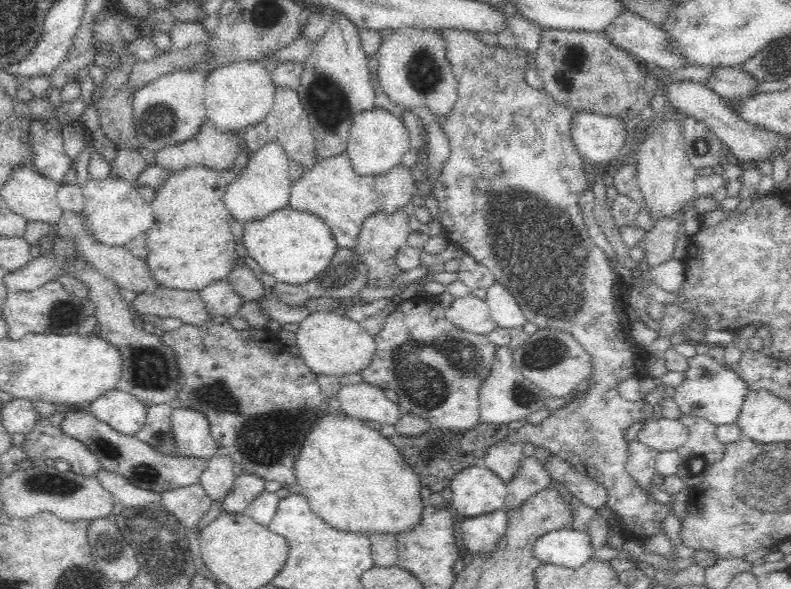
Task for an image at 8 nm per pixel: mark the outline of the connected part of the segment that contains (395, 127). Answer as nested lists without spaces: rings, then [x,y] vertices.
[[[374,107],[353,116],[351,129],[347,138],[346,153],[356,175],[373,176],[389,173],[397,167],[409,149],[409,136],[402,118],[392,112]]]

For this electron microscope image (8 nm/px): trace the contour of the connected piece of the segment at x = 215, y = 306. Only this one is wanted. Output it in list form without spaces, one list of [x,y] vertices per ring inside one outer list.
[[[218,280],[199,292],[206,310],[210,315],[226,316],[228,319],[237,316],[237,310],[244,302],[235,294],[229,281]]]

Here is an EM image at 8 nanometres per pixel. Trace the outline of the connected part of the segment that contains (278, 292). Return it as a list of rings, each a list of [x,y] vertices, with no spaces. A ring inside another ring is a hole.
[[[338,248],[332,264],[328,266],[328,271],[320,274],[314,280],[310,280],[302,286],[292,286],[290,284],[283,284],[282,282],[276,283],[274,286],[274,294],[280,301],[286,303],[291,307],[300,306],[309,299],[314,298],[331,298],[331,299],[344,299],[349,297],[356,297],[358,292],[368,285],[368,266],[359,260],[359,255],[356,249]]]

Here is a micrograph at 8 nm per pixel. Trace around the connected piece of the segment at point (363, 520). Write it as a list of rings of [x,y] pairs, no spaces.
[[[328,409],[320,413],[301,444],[294,472],[297,484],[302,488],[301,493],[307,498],[312,511],[342,532],[356,532],[366,537],[388,534],[398,538],[420,522],[424,504],[417,473],[405,463],[403,455],[388,437],[384,437],[378,429],[368,427],[358,417],[346,413],[337,416]]]

